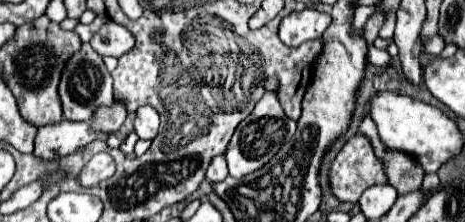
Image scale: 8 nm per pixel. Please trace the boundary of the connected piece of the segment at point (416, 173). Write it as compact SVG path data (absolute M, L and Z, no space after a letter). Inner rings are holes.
M370 117L362 119L360 131L372 139L372 145L374 145L378 157L384 159L388 182L395 187L399 196L421 188L425 172L420 163L416 163L412 157L408 157L400 151L386 149L380 143L378 133L374 129L374 121Z

